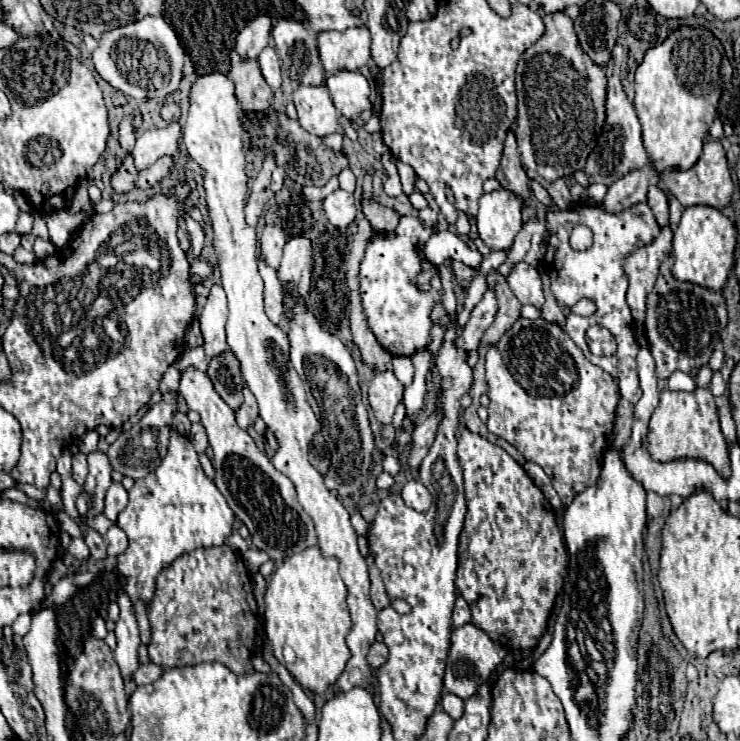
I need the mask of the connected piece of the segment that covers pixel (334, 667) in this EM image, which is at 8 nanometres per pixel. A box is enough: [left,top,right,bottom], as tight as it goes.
[264,546,352,694]

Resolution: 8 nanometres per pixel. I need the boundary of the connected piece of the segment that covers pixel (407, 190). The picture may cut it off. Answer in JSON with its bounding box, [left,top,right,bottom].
[394,158,418,196]

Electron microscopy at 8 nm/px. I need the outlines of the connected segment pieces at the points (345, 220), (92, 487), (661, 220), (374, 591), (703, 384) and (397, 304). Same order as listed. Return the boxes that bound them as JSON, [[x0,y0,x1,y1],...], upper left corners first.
[[324,190,356,228],[84,450,112,518],[646,186,668,228],[366,556,390,610],[694,366,714,388],[360,216,440,356]]

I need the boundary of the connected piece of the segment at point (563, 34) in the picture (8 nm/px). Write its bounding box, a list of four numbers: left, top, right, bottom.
[514,12,606,188]

